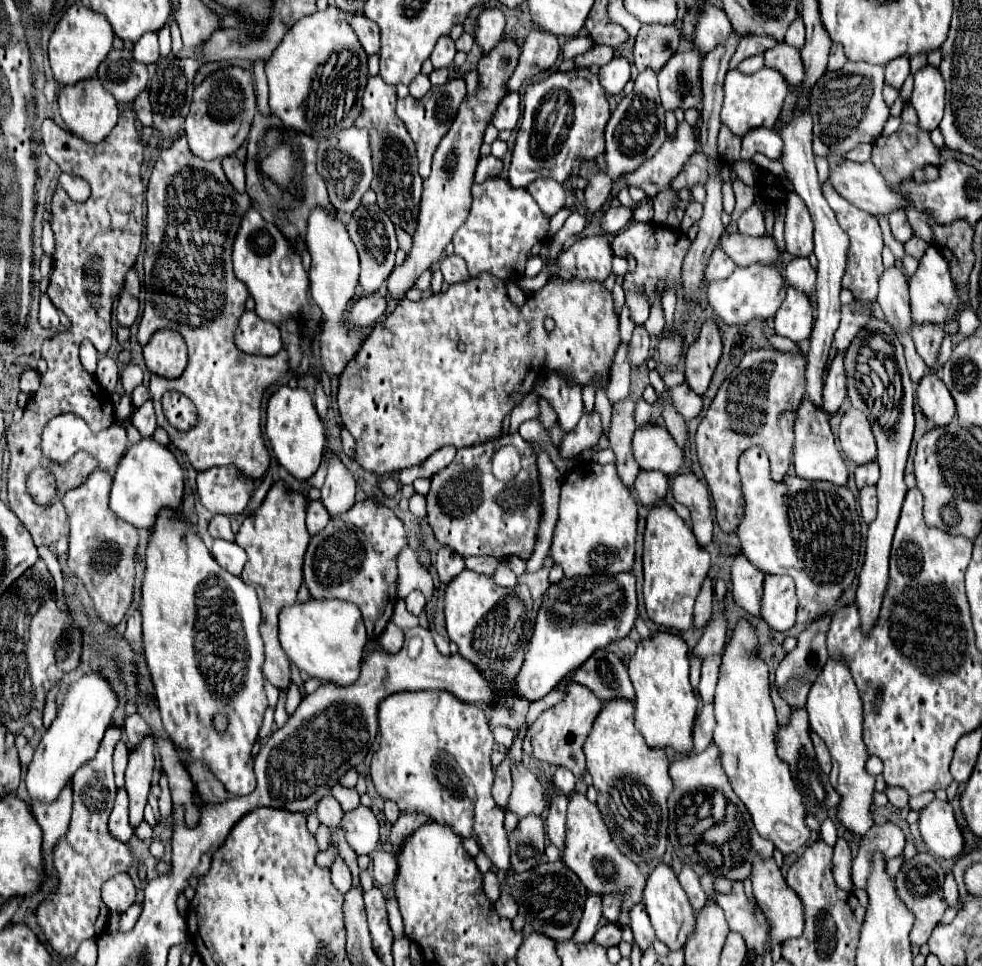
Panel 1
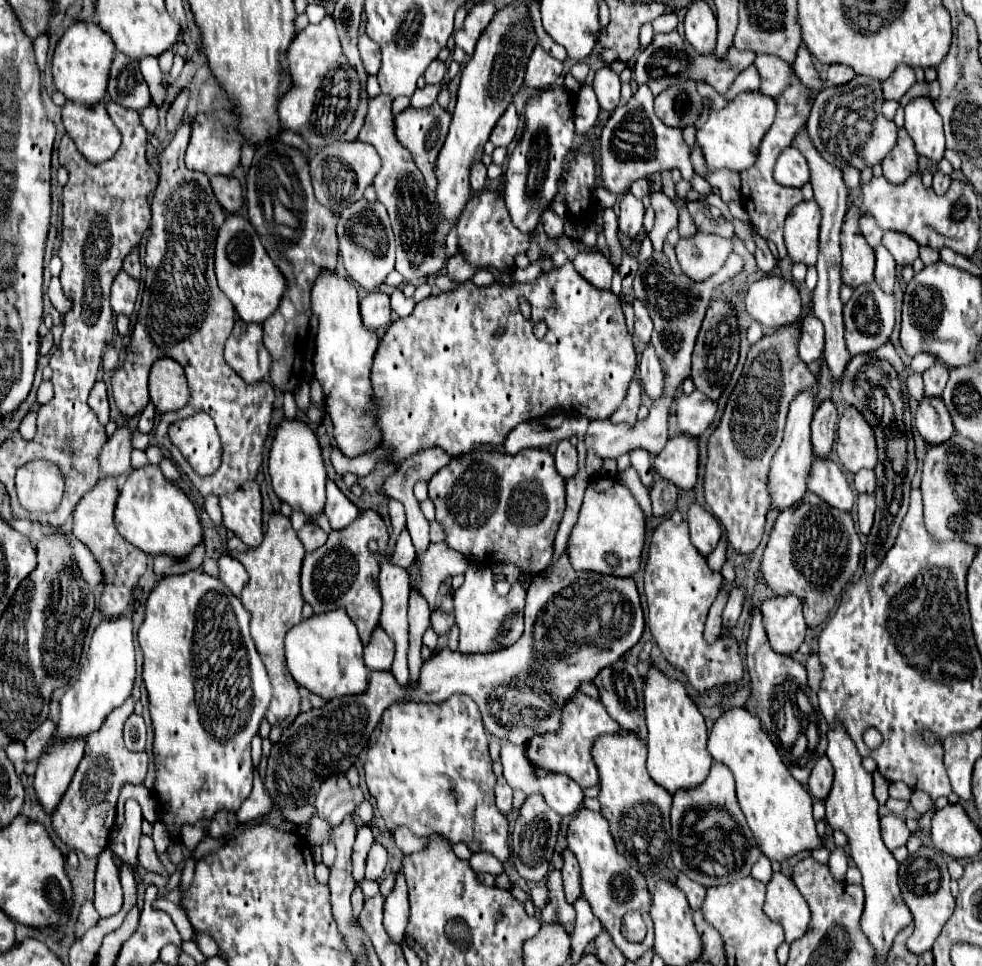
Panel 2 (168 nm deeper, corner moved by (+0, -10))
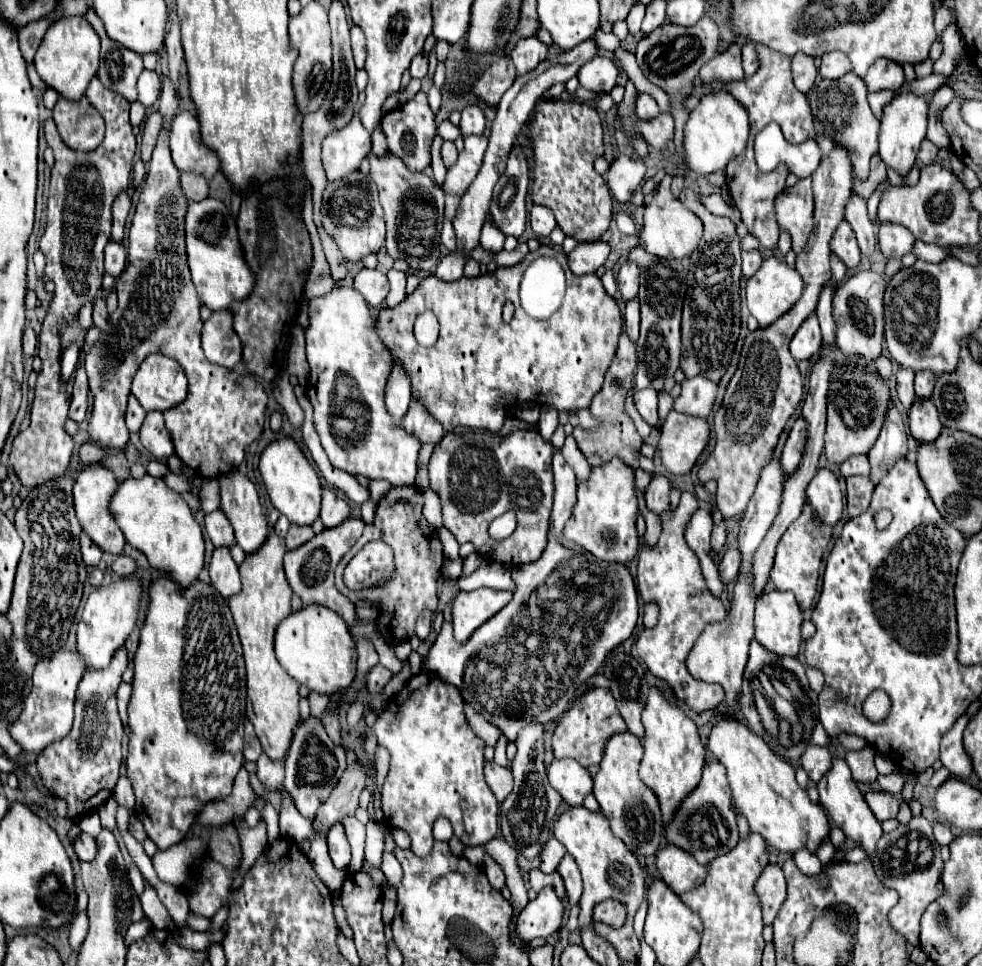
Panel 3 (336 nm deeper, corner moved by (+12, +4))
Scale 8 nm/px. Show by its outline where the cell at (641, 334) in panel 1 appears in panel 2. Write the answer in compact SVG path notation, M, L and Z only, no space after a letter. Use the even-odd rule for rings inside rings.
M634 299L634 313L636 313L636 323L634 323L636 335L640 337L640 341L648 343L650 335L652 335L652 319L648 315L646 305L640 299Z

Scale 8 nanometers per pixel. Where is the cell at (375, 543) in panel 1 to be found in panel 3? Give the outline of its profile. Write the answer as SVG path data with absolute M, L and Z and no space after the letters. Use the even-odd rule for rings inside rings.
M348 517L342 525L334 527L334 529L324 529L318 535L314 535L310 541L306 541L302 547L286 551L284 555L284 571L286 571L286 579L292 587L292 591L302 599L304 605L324 605L334 609L344 621L346 625L352 625L356 619L356 609L354 603L344 597L338 589L334 589L334 569L340 563L340 559L344 557L344 553L360 539L364 531L364 523L358 517Z

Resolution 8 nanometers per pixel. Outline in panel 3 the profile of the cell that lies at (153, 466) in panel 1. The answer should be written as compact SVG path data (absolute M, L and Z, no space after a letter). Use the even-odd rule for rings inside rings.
M144 475L142 479L128 477L120 481L110 499L110 513L122 529L126 541L134 549L140 549L154 569L170 575L180 585L192 585L196 581L204 565L202 529L192 517L186 501L162 479Z

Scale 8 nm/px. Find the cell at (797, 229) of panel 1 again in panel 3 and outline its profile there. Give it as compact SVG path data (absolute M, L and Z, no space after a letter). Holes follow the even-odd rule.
M798 179L794 187L784 189L774 203L776 221L782 231L788 231L792 237L792 251L800 253L806 245L806 239L812 231L812 179Z

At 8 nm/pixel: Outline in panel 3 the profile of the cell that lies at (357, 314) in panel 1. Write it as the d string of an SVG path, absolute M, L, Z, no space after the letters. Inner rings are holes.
M362 269L354 277L354 289L366 299L368 305L380 307L388 295L388 281L386 275L378 269Z

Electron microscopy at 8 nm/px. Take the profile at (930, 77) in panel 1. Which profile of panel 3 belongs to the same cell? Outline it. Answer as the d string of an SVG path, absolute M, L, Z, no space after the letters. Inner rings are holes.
M896 95L888 105L884 105L882 113L882 129L880 129L880 157L900 175L906 175L916 159L916 153L926 139L928 129L928 103L926 97L918 95Z

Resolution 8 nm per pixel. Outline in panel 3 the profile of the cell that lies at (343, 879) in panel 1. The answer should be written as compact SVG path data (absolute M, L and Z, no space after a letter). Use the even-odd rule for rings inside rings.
M310 715L308 719L304 719L298 725L298 729L294 733L294 741L292 741L286 761L284 761L284 767L286 767L286 777L284 777L286 791L294 797L298 811L306 819L312 821L316 817L318 807L328 799L334 785L346 771L346 751L344 751L344 747L336 747L332 743L332 739L326 735L322 721L314 715Z

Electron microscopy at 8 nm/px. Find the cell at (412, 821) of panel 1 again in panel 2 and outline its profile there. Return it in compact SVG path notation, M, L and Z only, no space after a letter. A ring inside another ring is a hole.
M402 871L398 873L394 891L386 897L384 923L386 923L386 931L392 937L392 941L402 943L406 923L408 923L408 887L406 887L406 879Z

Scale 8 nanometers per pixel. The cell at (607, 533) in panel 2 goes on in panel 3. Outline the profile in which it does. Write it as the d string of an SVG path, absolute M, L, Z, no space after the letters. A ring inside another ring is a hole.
M618 457L594 469L592 477L578 487L578 499L572 509L570 519L564 527L564 537L584 551L592 553L596 559L604 563L630 563L638 551L638 533L636 533L636 515L638 515L638 501L634 493L634 471Z

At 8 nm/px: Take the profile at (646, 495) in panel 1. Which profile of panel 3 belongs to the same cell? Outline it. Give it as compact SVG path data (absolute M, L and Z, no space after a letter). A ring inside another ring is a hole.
M654 475L650 485L646 487L644 491L644 497L646 497L646 505L650 511L654 513L662 513L670 501L668 501L668 493L670 493L670 479L664 477L664 475Z

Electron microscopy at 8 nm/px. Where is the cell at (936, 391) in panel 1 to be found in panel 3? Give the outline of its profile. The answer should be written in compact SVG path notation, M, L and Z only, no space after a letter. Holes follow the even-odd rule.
M916 399L908 411L910 433L920 443L934 441L942 431L942 423L938 419L938 411L934 409L932 399Z

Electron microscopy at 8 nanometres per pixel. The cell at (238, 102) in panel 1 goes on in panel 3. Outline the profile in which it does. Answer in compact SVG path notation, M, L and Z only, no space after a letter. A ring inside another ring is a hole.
M180 111L170 133L170 151L180 171L196 171L212 179L220 169L218 155L200 139L200 123L196 114Z

